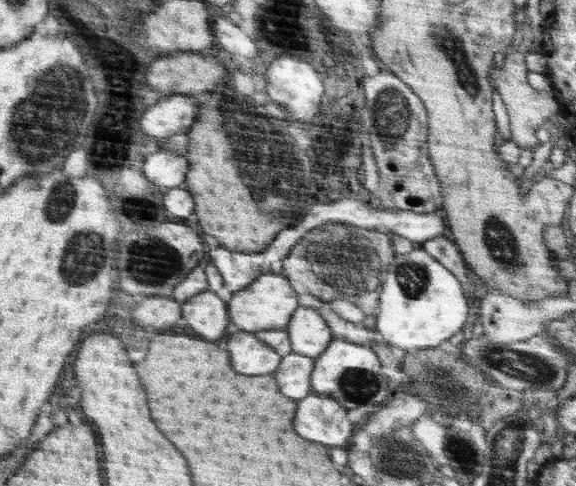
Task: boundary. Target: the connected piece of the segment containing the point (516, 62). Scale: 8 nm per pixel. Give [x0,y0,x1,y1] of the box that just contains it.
[489,50,560,149]

